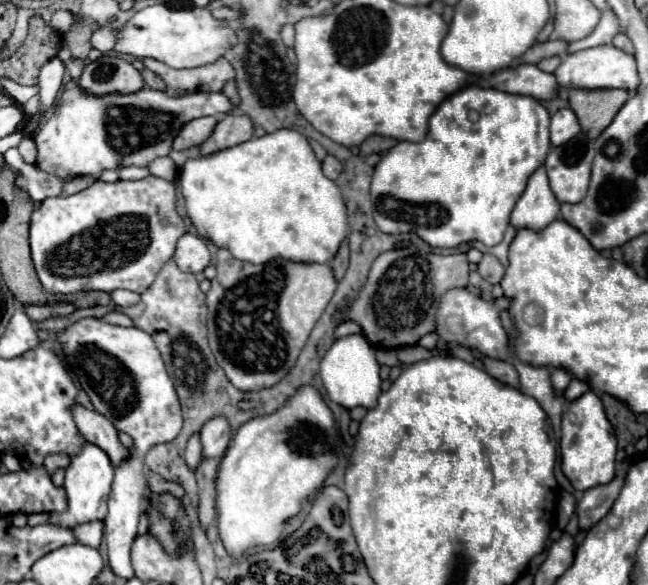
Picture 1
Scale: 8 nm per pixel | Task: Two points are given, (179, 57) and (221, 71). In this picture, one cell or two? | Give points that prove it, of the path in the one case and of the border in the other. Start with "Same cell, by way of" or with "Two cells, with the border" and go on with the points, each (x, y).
Two cells, with the border (142, 60), (144, 58), (151, 58), (162, 61), (175, 69), (192, 69), (214, 63), (219, 57), (224, 56)

